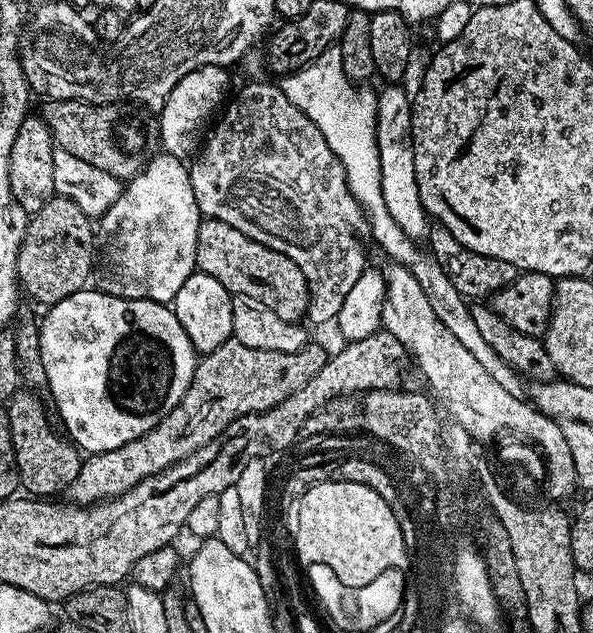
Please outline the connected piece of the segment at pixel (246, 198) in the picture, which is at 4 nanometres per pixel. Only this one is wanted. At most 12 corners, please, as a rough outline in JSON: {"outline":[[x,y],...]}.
{"outline":[[278,85],[189,166],[199,213],[289,256],[307,318],[368,265],[347,170]]}

